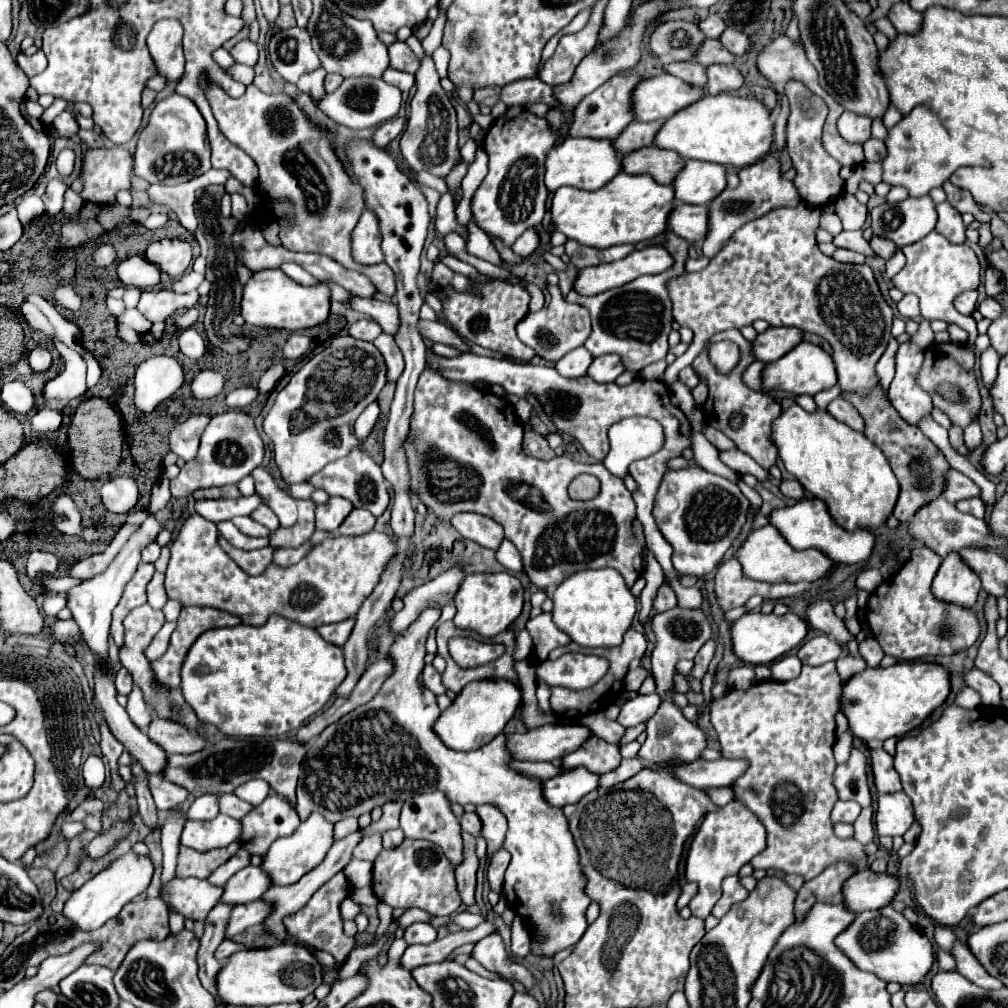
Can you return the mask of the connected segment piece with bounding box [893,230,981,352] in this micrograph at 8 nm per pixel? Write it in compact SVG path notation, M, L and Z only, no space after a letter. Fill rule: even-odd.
M931 232L927 234L927 238L901 248L903 254L907 256L907 264L905 268L893 278L895 288L899 288L901 292L911 292L919 298L919 308L921 308L921 316L925 320L921 320L919 330L915 336L909 336L904 332L896 339L899 343L913 342L921 348L926 348L934 340L934 332L931 330L931 320L944 320L947 322L955 322L961 328L965 328L968 335L967 348L971 348L974 352L975 340L978 336L976 322L972 316L963 316L955 310L953 300L959 292L963 290L975 290L979 286L979 278L981 278L981 266L979 260L975 256L975 252L967 246L967 244L951 244L947 238L943 238L939 232Z

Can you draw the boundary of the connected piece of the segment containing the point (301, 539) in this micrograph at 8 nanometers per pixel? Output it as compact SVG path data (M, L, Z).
M295 500L299 508L299 518L289 528L277 528L271 532L271 548L297 548L309 540L315 532L315 502L313 500Z

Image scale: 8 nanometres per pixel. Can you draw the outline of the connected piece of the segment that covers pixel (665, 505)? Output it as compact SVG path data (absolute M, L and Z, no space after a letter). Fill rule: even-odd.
M699 466L667 472L655 496L653 516L659 532L673 546L675 570L691 576L703 576L715 570L741 534L747 522L747 508L749 500L741 494L739 486L723 476Z

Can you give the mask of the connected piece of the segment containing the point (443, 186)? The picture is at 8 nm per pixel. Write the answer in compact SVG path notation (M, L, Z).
M419 172L419 182L437 188L441 194L447 192L447 182L445 182L445 178L441 178L441 176L435 176L435 174L429 174L429 172Z

